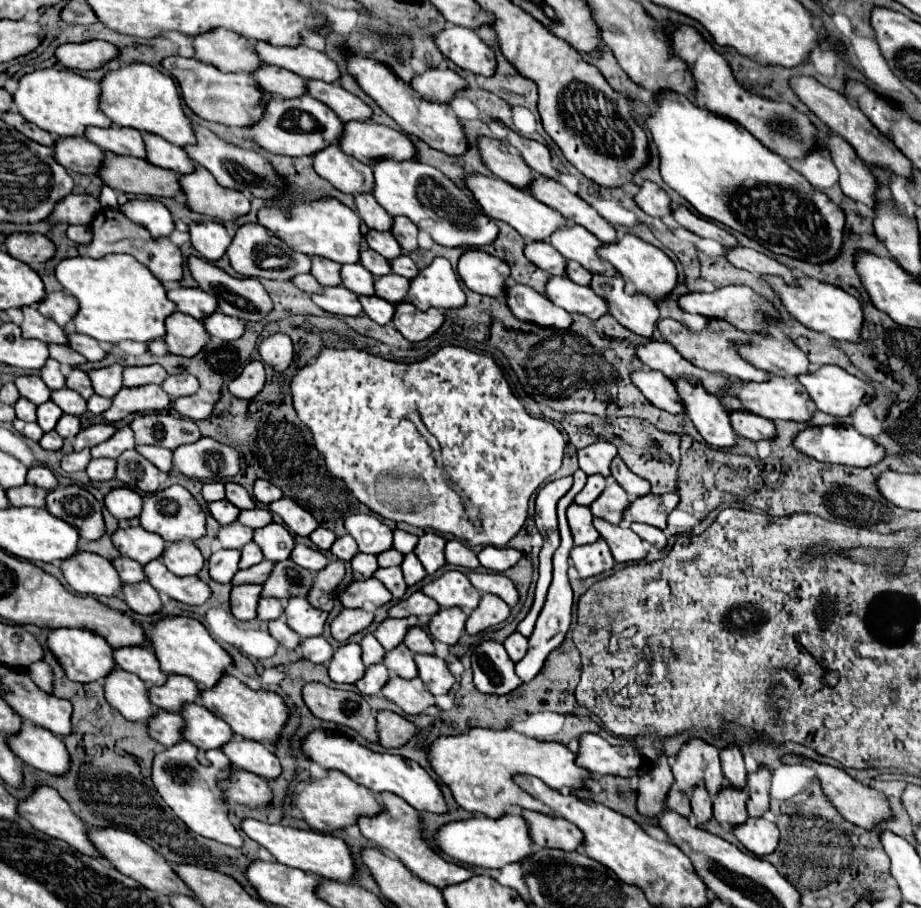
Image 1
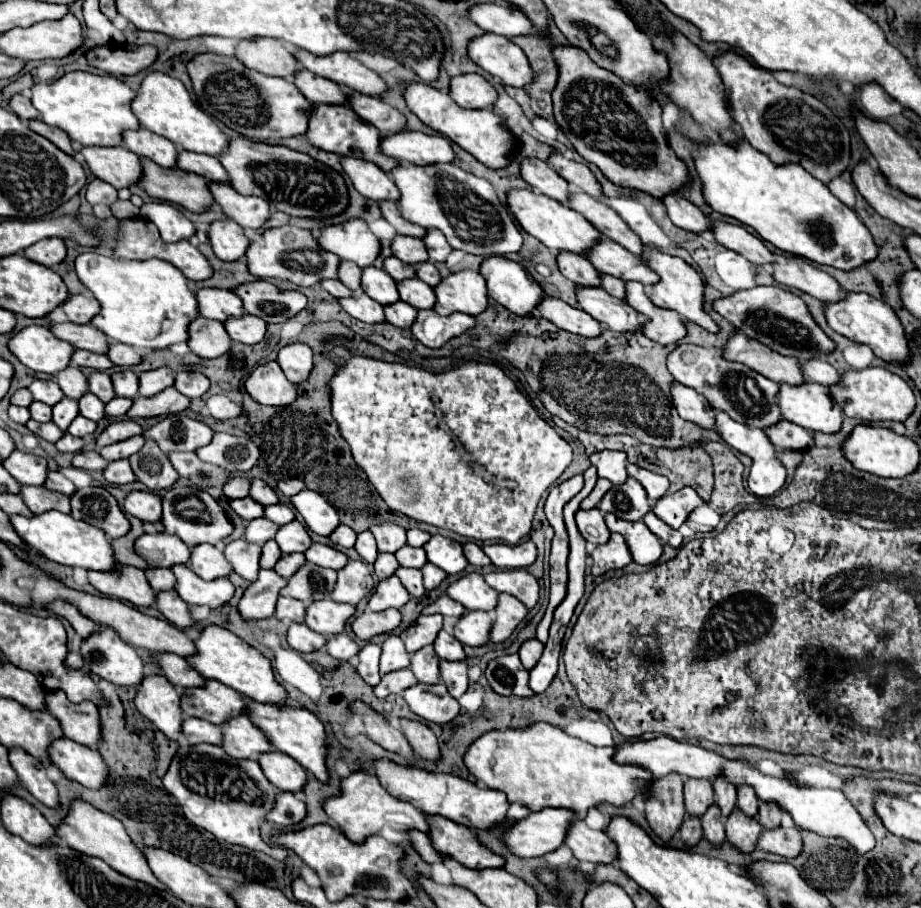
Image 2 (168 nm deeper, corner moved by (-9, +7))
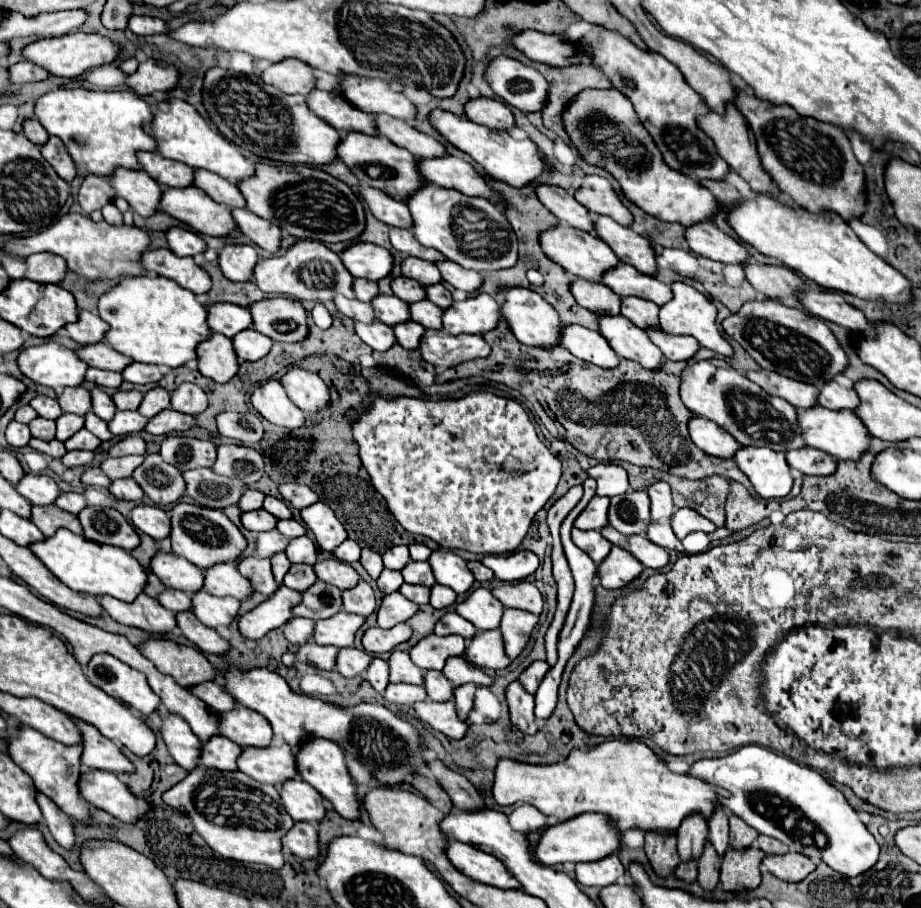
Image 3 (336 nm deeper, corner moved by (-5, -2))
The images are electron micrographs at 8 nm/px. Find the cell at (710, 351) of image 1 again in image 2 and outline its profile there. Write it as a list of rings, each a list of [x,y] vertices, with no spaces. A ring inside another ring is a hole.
[[[736,333],[730,337],[728,345],[724,347],[726,359],[736,361],[742,365],[748,365],[750,369],[758,371],[760,375],[768,377],[776,383],[788,383],[788,385],[802,385],[802,371],[798,359],[782,357],[780,353],[774,353],[772,349],[766,349],[766,345],[746,339],[746,335]]]

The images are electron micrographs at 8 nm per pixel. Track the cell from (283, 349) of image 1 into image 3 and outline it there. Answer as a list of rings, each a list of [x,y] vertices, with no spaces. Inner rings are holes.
[[[292,366],[282,376],[282,386],[288,398],[306,414],[324,408],[330,402],[330,394],[326,384],[320,380],[318,374]]]

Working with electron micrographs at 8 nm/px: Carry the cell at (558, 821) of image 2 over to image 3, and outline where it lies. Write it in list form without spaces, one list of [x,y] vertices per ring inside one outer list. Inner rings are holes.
[[[580,814],[580,816],[574,816],[570,820],[558,822],[554,826],[548,826],[546,830],[542,830],[534,856],[544,866],[554,866],[554,864],[564,864],[564,862],[592,862],[592,860],[600,860],[608,854],[614,854],[618,850],[618,846],[620,846],[620,834],[610,824],[608,816]]]

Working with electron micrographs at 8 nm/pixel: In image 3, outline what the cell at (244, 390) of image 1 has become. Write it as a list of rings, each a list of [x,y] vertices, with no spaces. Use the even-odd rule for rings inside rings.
[[[274,378],[264,380],[250,396],[252,406],[258,410],[260,416],[264,416],[268,422],[284,426],[288,430],[294,430],[304,424],[304,412],[298,410],[286,396],[282,384]]]

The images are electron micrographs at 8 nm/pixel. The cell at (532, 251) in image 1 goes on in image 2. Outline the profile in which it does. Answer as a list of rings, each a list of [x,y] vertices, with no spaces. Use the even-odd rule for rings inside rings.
[[[572,253],[558,255],[560,271],[576,285],[582,287],[600,287],[600,273],[586,257],[574,257]]]

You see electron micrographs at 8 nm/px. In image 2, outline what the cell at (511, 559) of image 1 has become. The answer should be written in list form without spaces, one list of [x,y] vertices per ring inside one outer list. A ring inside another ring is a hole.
[[[522,541],[518,545],[492,543],[492,545],[484,545],[484,553],[498,569],[528,567],[536,561],[536,545],[532,541]]]

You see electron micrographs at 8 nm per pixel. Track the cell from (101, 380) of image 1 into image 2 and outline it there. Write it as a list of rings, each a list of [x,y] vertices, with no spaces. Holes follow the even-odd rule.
[[[130,369],[112,373],[112,383],[118,397],[136,397],[138,393],[138,377]]]

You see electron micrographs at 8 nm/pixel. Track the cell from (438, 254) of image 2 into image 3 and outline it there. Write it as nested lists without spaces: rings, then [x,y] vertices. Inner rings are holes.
[[[442,260],[442,262],[434,262],[442,274],[442,278],[452,284],[454,288],[458,290],[464,290],[468,294],[476,292],[482,284],[482,274],[480,272],[474,272],[474,270],[466,270],[450,260]]]

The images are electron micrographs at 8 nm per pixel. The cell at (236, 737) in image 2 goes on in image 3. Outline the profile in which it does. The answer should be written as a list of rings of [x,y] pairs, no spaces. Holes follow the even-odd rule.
[[[266,746],[266,748],[242,748],[238,756],[238,770],[258,782],[280,786],[288,778],[296,778],[294,748],[290,746]]]

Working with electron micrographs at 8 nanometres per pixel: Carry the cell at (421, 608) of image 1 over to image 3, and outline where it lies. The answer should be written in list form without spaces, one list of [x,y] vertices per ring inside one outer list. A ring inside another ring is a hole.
[[[448,612],[444,614],[436,626],[434,626],[434,634],[438,636],[446,636],[446,634],[460,634],[462,638],[472,638],[476,634],[474,624],[470,624],[466,618],[462,618],[456,612]]]

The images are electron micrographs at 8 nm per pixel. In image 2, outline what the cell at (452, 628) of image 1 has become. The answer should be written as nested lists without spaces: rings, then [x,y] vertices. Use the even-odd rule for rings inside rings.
[[[466,611],[454,627],[454,637],[458,637],[462,645],[482,647],[490,641],[492,625],[494,625],[494,613]]]

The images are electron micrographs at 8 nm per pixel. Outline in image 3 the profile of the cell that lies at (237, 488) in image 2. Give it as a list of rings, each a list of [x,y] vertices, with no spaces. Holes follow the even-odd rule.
[[[248,488],[248,490],[242,494],[242,498],[238,500],[238,508],[240,508],[242,512],[246,512],[246,510],[260,510],[260,508],[262,508],[262,500],[264,500],[264,494],[262,494],[262,492]]]

